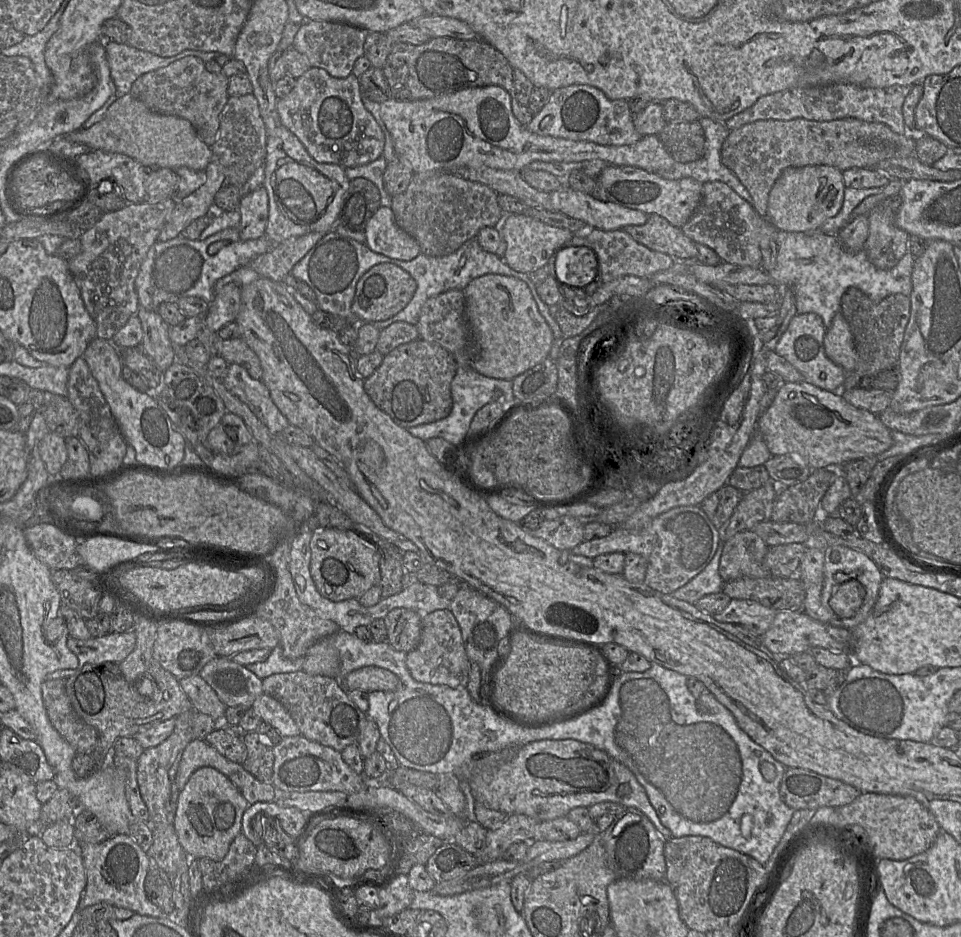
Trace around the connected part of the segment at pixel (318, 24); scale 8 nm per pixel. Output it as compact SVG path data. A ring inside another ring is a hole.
M305 20L293 47L308 58L311 67L322 68L336 78L346 78L352 74L356 60L364 55L366 36L367 31L347 23Z

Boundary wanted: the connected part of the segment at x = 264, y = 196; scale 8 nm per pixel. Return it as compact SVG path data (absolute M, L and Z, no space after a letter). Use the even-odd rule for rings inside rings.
M263 185L241 198L238 211L241 215L238 227L241 240L257 239L266 234L269 208L268 194Z

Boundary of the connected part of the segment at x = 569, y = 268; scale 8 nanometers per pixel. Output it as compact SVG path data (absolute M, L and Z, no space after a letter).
M565 245L555 254L555 273L557 282L583 288L597 276L597 256L592 248L585 245Z

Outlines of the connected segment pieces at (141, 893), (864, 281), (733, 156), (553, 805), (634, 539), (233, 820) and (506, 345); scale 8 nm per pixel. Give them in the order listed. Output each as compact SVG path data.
M116 834L97 843L77 845L85 868L86 886L81 895L78 910L105 902L116 908L125 908L135 914L164 917L162 910L154 905L144 890L144 881L153 866L147 852L129 834Z
M819 230L805 232L776 232L777 260L776 266L769 272L775 285L790 287L796 298L797 314L816 313L828 329L833 317L841 311L841 297L849 287L856 287L867 294L872 300L880 301L891 294L901 293L909 296L912 292L912 270L916 257L908 252L891 269L883 270L875 267L869 260L864 249L858 252L847 250L837 234L824 234Z
M803 118L757 120L729 131L721 147L721 162L734 173L748 190L753 209L766 218L769 192L781 172L786 168L827 165L842 172L854 167L874 169L883 160L915 156L915 146L915 134L896 134L883 123L869 123L855 118L832 121L814 121Z
M578 740L532 741L520 747L517 755L510 762L496 769L474 775L468 781L476 802L507 815L524 814L542 822L567 816L575 807L590 807L596 803L610 801L641 811L649 818L665 842L673 838L670 830L661 823L645 789L637 781L632 771L605 751Z
M680 506L656 517L641 532L630 532L621 526L613 526L612 532L603 538L583 541L570 551L591 559L609 553L635 553L647 560L644 583L663 594L672 594L698 575L711 561L719 543L719 529L706 513L697 506Z
M213 767L198 768L178 795L173 822L184 852L191 858L221 861L234 838L242 833L242 817L248 806L247 800L227 776Z
M485 274L463 289L474 356L471 367L486 377L512 380L548 357L554 340L527 284L515 277Z

